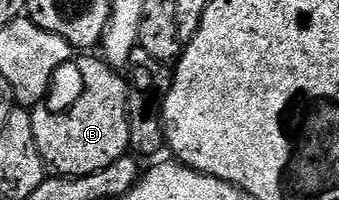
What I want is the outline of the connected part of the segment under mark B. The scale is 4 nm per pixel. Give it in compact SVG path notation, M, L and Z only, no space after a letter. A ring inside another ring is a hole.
M98 57L83 62L83 91L64 114L54 114L47 104L31 110L33 136L48 171L64 178L80 178L101 168L109 168L131 150L129 136L129 108L127 96L129 82L118 69L107 65Z

